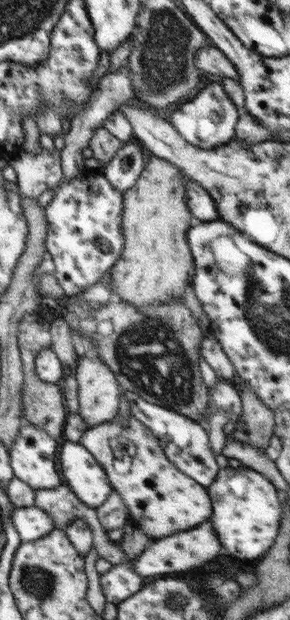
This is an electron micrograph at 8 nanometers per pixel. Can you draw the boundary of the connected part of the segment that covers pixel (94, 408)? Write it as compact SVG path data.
M86 358L78 362L78 415L84 426L110 422L117 416L120 401L120 385L113 372L98 358Z

